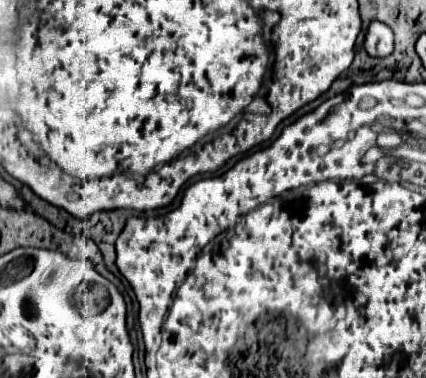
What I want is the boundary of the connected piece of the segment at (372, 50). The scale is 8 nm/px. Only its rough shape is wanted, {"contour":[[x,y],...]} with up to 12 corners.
{"contour":[[373,19],[367,25],[363,47],[371,57],[393,51],[393,31]]}

